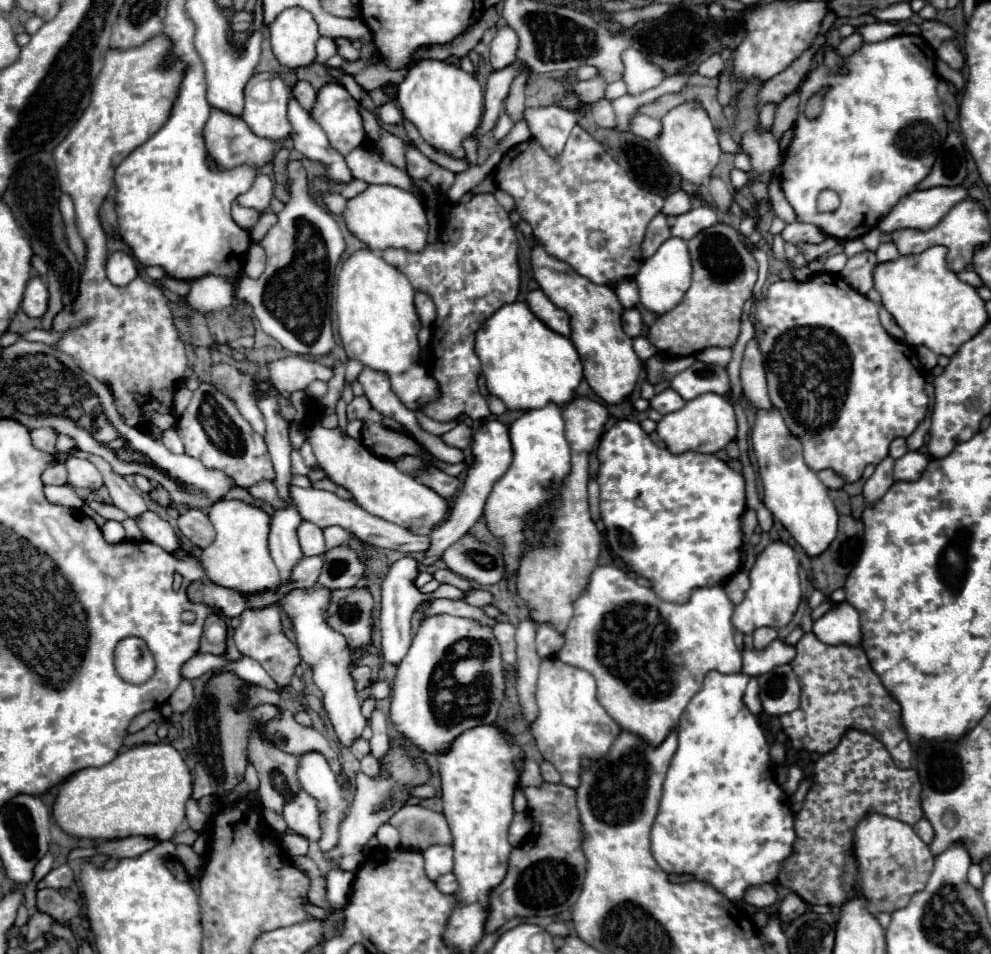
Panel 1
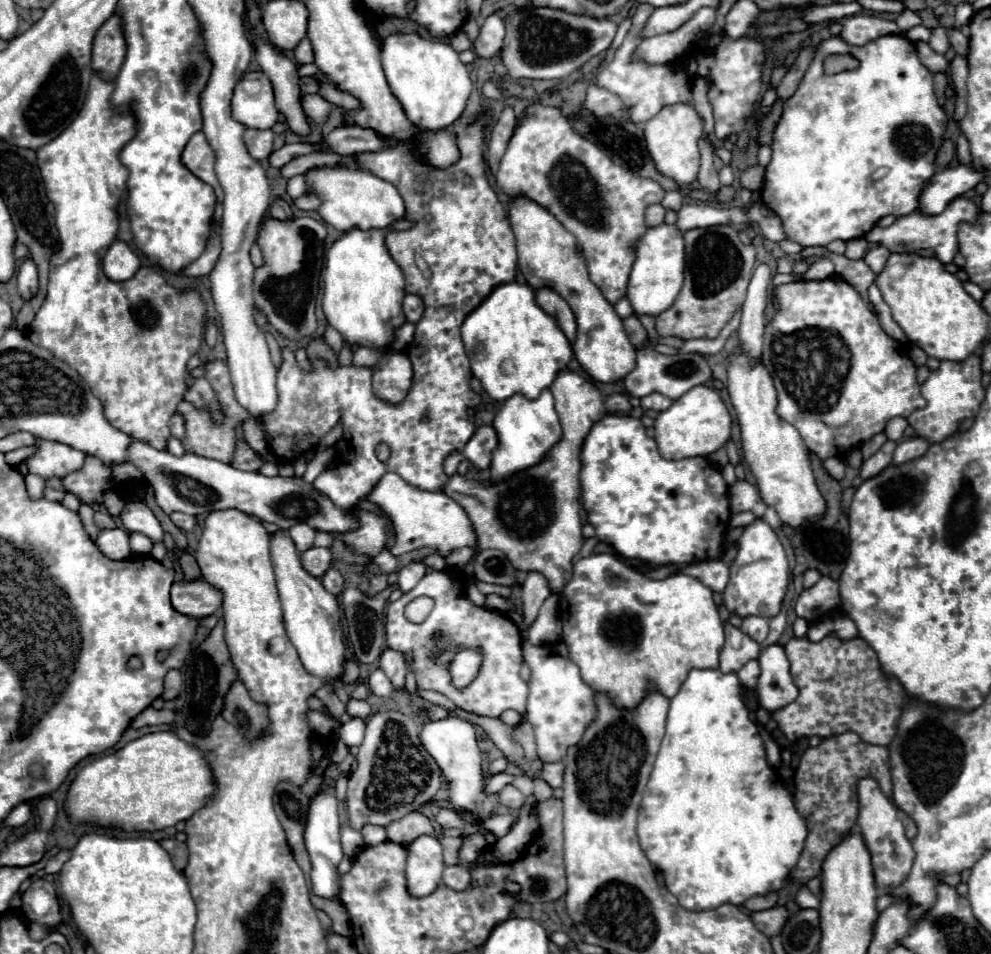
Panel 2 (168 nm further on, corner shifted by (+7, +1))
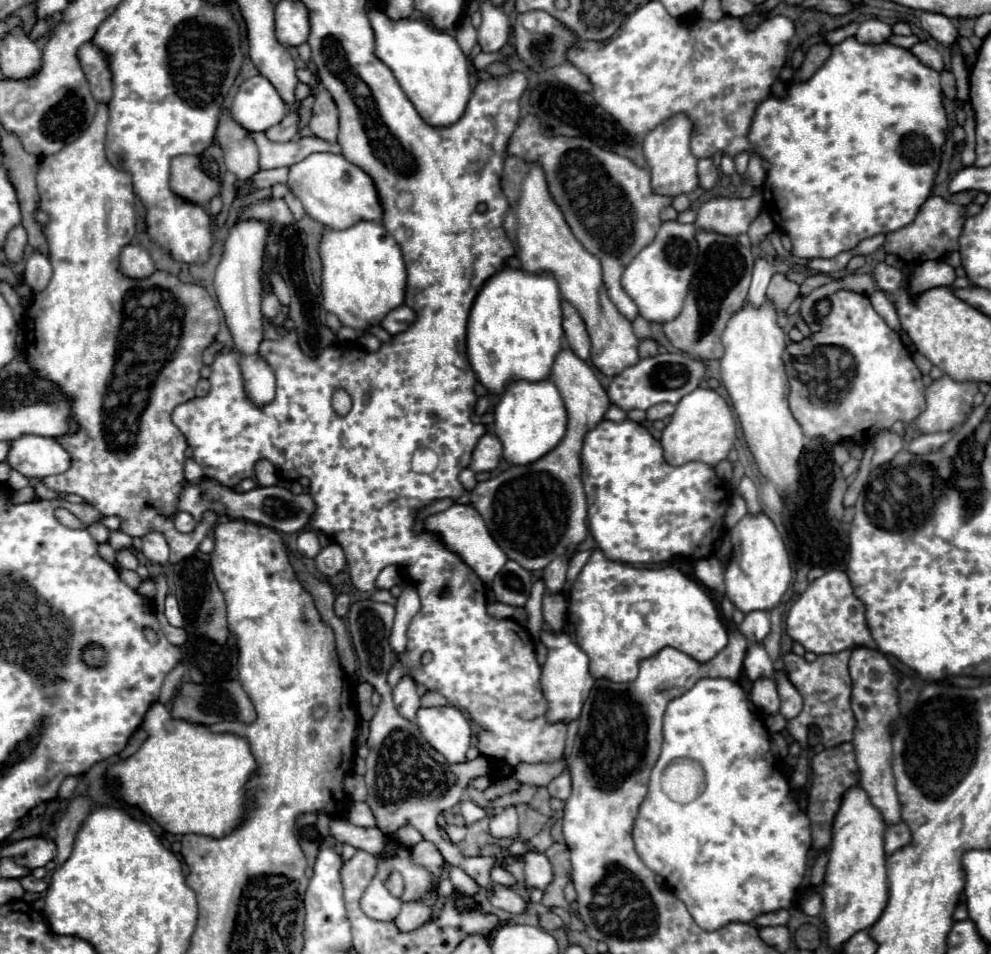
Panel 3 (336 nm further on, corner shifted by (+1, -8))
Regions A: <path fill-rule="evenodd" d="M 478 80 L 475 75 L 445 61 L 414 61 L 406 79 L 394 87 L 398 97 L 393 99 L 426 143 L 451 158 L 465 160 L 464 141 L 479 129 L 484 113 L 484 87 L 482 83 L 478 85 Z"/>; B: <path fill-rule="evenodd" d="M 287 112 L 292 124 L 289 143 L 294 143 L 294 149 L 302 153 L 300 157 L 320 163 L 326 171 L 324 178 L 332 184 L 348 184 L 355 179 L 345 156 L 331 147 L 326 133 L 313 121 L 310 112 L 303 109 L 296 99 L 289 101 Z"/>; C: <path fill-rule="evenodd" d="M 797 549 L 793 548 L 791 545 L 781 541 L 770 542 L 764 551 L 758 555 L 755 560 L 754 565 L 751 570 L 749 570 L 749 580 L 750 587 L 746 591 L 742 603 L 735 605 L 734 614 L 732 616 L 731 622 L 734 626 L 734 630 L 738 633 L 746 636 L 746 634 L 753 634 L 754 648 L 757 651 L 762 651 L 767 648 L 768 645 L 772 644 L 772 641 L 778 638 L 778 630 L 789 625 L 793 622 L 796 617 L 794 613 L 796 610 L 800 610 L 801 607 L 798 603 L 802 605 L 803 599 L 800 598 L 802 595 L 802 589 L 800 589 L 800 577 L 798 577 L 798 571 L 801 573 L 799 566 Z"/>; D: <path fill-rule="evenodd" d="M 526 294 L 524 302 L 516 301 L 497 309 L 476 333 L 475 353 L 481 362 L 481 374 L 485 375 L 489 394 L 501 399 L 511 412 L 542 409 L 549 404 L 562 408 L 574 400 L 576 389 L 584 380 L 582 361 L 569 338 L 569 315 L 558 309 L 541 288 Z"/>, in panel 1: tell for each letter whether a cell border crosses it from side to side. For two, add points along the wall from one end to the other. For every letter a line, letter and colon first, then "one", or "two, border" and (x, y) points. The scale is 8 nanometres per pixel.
A: one
B: one
C: two, border (777, 630), (769, 626), (762, 626), (753, 634)
D: two, border (524, 301), (537, 318), (559, 334), (568, 337)

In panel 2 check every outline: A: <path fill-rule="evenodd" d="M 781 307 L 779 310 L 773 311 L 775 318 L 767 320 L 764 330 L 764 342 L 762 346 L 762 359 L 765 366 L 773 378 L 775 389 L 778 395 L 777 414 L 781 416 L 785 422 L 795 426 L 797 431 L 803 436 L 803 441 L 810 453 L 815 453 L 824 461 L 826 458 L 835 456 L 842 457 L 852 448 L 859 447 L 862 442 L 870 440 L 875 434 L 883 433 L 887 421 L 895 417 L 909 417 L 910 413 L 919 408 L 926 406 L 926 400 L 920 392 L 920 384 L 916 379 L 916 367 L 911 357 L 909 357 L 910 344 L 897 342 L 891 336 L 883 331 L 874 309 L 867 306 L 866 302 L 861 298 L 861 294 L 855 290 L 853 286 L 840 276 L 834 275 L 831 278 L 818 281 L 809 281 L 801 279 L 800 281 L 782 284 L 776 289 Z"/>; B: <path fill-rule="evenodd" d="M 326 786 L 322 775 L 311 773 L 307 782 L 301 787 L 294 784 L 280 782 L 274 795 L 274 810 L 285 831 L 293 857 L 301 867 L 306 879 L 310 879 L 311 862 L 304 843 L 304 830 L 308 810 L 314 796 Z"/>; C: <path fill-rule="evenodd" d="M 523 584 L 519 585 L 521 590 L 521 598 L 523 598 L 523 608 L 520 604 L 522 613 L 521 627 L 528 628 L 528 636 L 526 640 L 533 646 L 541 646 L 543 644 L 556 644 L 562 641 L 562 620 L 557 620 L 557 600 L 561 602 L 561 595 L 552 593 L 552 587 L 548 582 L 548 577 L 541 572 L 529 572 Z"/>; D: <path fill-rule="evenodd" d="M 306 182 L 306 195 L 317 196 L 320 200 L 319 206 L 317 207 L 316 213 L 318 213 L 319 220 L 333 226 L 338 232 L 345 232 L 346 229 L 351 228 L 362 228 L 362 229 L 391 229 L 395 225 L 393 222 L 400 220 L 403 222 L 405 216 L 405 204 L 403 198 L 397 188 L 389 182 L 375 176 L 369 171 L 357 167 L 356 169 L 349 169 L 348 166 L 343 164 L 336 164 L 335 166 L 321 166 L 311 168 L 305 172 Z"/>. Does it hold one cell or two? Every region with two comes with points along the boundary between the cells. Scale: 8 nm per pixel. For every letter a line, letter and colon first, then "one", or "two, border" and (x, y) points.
A: one
B: one
C: two, border (551, 592), (542, 602), (536, 617), (527, 627)
D: one

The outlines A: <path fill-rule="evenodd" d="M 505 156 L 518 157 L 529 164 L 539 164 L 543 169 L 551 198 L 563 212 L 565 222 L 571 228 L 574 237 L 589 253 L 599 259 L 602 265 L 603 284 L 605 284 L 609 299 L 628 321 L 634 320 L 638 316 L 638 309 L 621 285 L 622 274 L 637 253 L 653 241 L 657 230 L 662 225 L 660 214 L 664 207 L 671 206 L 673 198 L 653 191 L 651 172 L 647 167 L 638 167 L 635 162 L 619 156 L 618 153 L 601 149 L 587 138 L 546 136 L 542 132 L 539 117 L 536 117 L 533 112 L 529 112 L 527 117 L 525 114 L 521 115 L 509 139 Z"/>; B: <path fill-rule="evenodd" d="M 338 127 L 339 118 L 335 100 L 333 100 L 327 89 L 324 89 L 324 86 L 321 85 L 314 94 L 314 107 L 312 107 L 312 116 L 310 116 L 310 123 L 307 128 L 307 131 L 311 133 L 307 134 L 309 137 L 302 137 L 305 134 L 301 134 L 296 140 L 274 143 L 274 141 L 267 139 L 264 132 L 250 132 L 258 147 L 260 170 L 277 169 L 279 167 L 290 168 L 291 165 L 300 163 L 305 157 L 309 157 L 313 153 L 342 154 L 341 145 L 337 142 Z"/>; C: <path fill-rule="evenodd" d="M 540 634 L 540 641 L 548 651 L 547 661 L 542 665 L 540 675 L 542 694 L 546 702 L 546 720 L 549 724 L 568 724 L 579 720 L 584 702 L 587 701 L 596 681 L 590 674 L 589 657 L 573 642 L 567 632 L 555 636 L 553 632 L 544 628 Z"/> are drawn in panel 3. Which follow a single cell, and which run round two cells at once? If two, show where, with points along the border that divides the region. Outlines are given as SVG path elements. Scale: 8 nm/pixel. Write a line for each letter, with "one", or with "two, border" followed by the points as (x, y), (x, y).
A: one
B: two, border (310, 134), (319, 136), (324, 140), (336, 142)
C: one

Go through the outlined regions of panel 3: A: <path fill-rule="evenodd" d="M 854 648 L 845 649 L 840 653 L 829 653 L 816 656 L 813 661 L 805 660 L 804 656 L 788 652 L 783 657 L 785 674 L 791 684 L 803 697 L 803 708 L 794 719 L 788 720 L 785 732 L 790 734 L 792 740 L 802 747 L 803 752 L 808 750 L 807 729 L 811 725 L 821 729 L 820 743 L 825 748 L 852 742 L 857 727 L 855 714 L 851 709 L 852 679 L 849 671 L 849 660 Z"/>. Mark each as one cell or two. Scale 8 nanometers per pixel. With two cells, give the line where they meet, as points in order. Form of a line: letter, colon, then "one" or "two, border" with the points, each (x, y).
A: one

